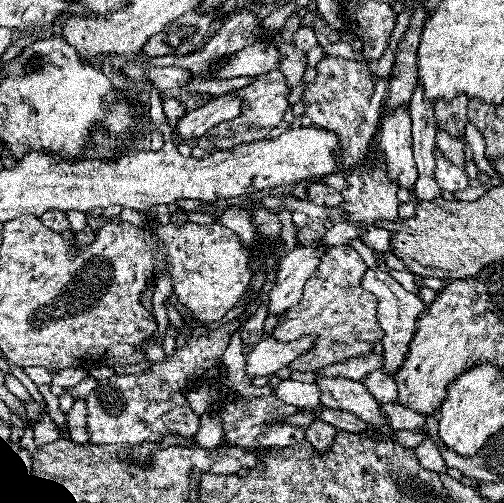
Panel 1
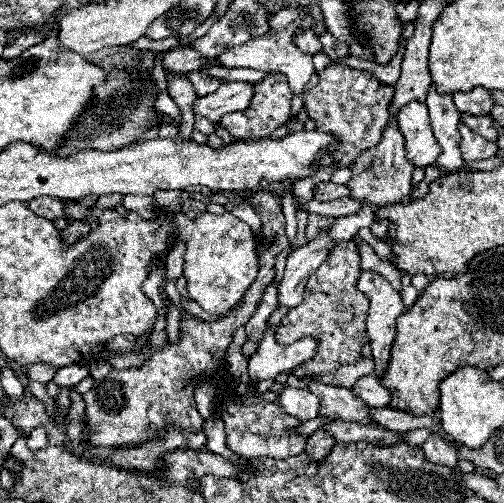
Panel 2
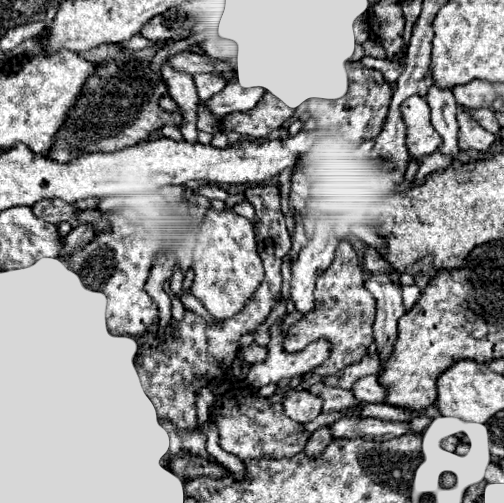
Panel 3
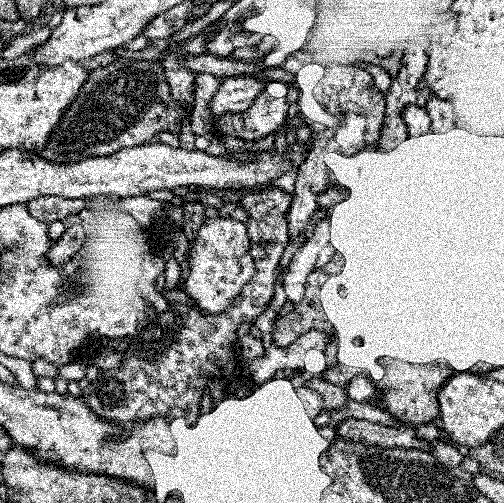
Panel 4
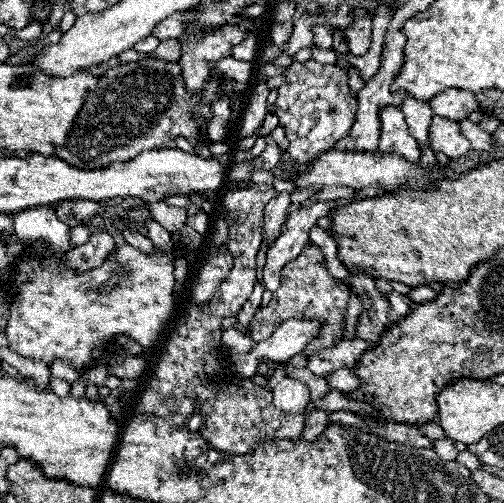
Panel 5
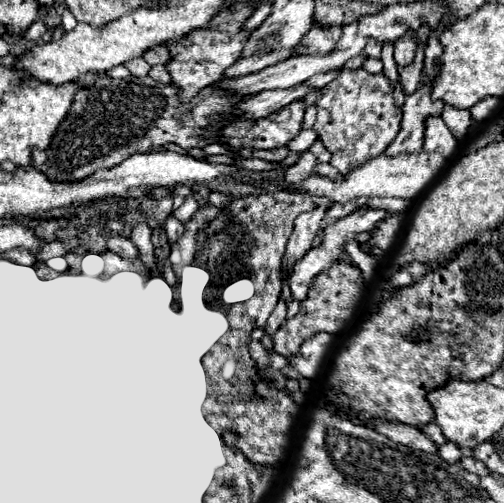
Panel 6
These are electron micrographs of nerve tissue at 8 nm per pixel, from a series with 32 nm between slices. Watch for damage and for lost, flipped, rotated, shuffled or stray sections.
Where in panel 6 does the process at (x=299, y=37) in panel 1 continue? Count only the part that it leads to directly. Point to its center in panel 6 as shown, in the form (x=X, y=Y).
(x=322, y=40)

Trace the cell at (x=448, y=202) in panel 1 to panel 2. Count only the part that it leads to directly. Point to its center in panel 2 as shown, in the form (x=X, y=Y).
(x=466, y=214)

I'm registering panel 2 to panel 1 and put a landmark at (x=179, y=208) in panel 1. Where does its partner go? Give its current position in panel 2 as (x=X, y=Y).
(x=196, y=194)

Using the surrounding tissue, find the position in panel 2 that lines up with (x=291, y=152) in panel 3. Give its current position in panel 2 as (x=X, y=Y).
(x=291, y=157)

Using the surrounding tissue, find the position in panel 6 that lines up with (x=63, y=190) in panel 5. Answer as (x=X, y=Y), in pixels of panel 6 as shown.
(x=40, y=203)

